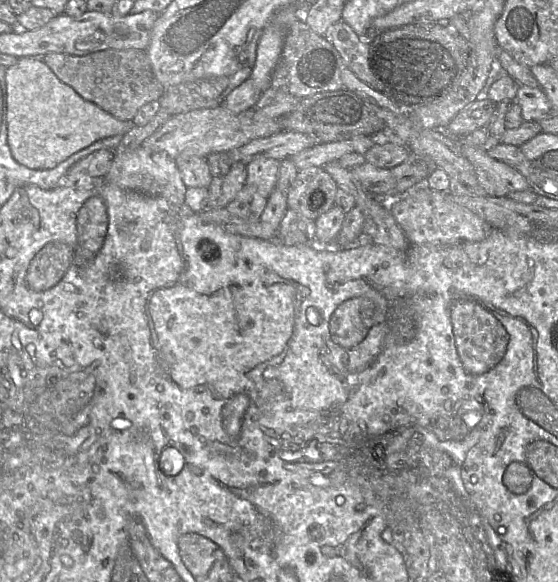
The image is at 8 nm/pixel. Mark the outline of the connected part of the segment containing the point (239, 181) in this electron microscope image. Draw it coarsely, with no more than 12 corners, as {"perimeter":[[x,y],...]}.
{"perimeter":[[247,165],[212,176],[209,209],[226,208],[245,186]]}

